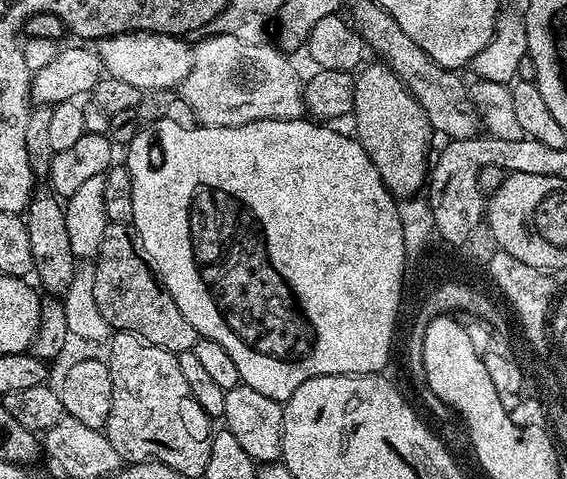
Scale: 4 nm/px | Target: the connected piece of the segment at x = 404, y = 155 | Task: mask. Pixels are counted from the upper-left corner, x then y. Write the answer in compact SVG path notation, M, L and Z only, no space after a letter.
M372 61L359 68L355 76L354 105L351 118L356 119L355 138L366 149L374 169L384 182L384 188L393 197L412 197L425 186L430 174L428 146L434 132L422 105L406 89L402 80L383 61Z

